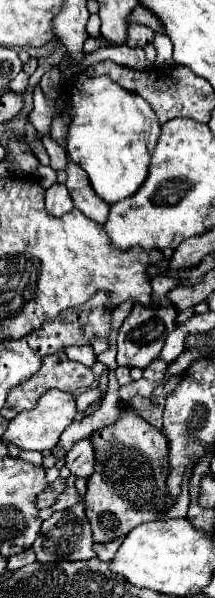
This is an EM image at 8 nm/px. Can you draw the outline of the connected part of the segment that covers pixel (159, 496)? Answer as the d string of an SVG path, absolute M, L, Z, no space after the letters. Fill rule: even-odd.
M124 412L116 424L94 432L90 438L96 450L96 472L88 480L84 508L94 532L94 542L106 544L124 538L138 524L158 520L176 504L166 488L170 476L168 440L160 430L132 412Z

